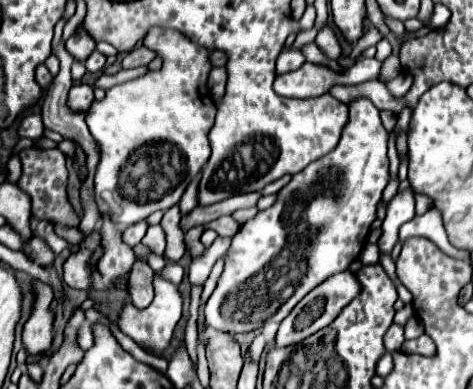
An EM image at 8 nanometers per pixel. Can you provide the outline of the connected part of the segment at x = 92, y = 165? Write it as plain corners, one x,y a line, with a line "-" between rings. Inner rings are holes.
56,29
56,55
60,57
60,73
56,75
56,81
52,81
52,85
48,87
46,95
44,95
44,101
42,101
42,117
44,117
44,127
50,131
56,131
60,135
64,135
66,139
72,139
76,141
84,155
86,155
86,165
88,165
88,175
94,177
96,175
96,167
100,163
100,147
98,143
94,141
92,133
88,131
88,125
84,121
84,113
72,113
68,107
66,107
66,97
68,97
68,89
74,85
72,83
72,77
70,77
70,65
74,63
72,55
68,55
68,51
64,49
64,43
62,43
62,29

